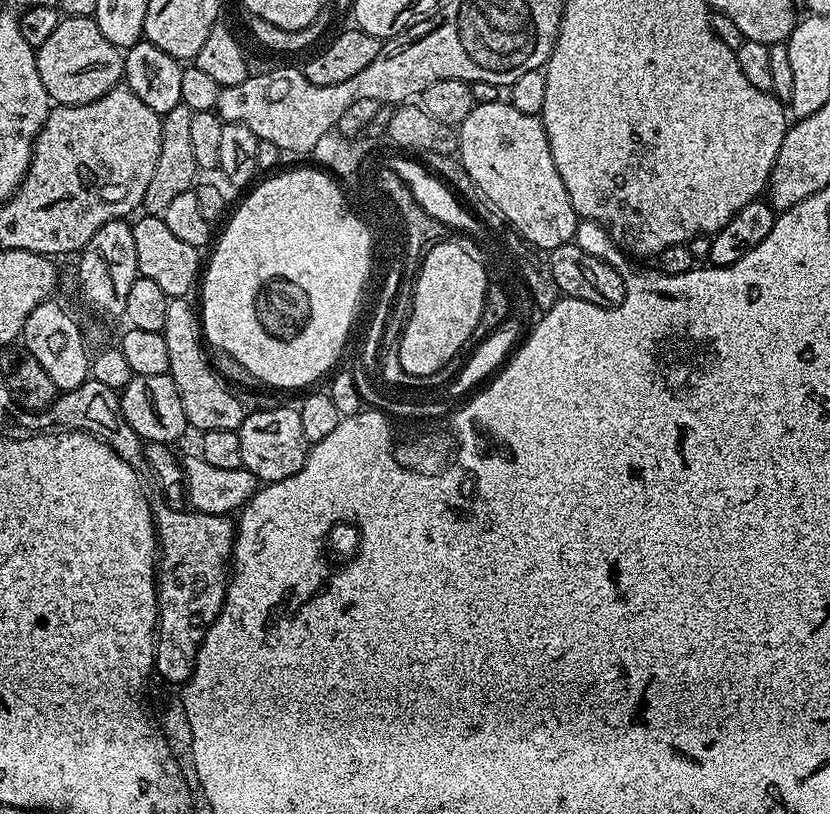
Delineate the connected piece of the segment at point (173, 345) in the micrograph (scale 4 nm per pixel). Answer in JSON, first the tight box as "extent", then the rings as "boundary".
{"extent":[163,298,246,434],"boundary":[[[172,298],[166,306],[166,326],[163,333],[170,358],[168,375],[172,377],[174,386],[178,386],[178,398],[182,398],[182,410],[186,410],[188,423],[193,429],[197,428],[197,433],[203,434],[210,430],[237,430],[245,418],[246,408],[240,405],[239,398],[228,389],[227,382],[212,369],[212,364],[204,353],[206,344],[202,339],[202,320],[194,304],[192,309],[190,301],[188,298]]]}

